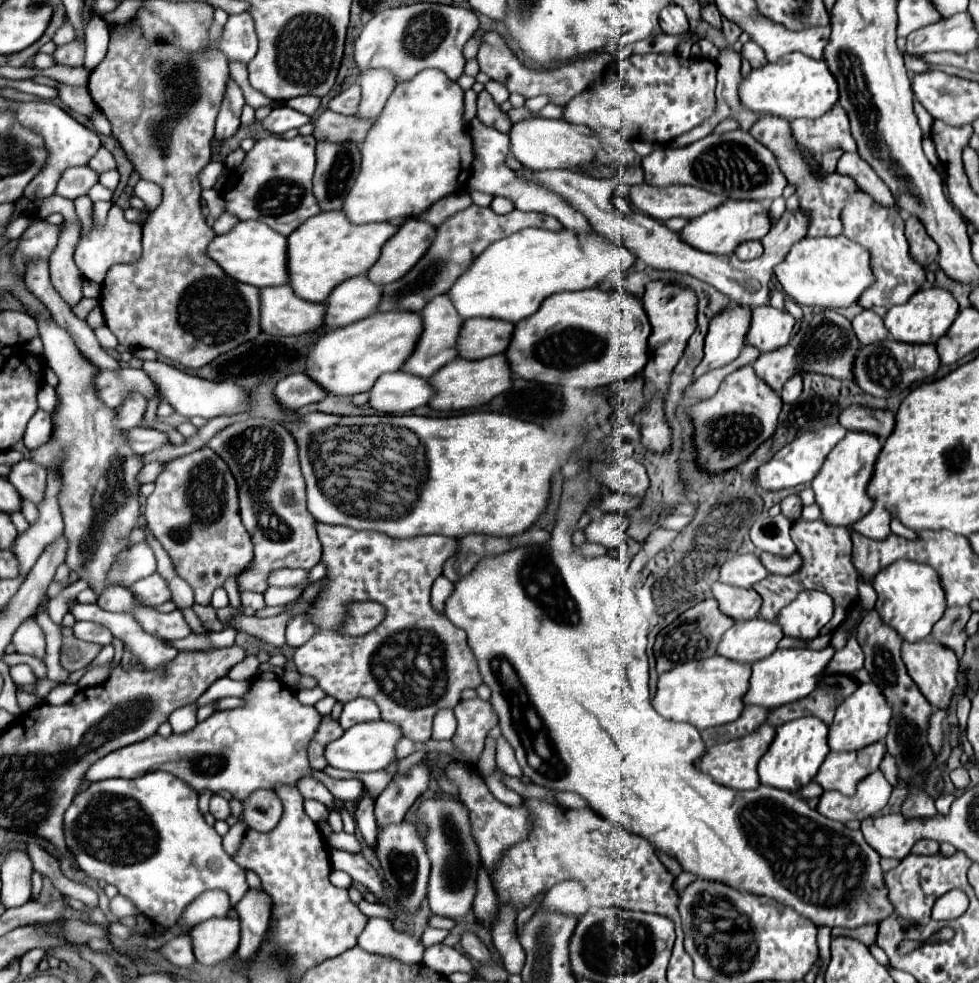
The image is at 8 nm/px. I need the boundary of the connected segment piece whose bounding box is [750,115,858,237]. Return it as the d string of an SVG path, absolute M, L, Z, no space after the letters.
M758 115L758 119L760 121L750 129L750 133L778 157L780 169L786 175L788 183L798 187L796 195L800 197L800 207L808 209L812 213L808 237L836 237L836 235L840 235L842 233L840 211L844 209L850 193L854 193L858 189L856 183L848 177L838 175L838 173L832 173L824 181L818 181L818 173L812 173L810 167L806 165L806 161L800 155L800 147L790 133L790 121L780 119L780 117L772 117L772 115Z

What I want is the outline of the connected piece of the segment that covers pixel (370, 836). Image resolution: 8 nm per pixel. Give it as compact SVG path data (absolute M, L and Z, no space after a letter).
M368 793L358 803L356 823L358 823L358 829L364 837L364 841L374 849L376 847L376 837L378 837L378 825L376 825L376 819L374 819L374 799Z

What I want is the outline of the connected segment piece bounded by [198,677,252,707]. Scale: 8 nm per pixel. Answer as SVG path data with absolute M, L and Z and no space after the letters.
M222 677L218 681L214 681L214 685L198 699L198 705L206 705L210 701L216 701L220 697L242 697L250 691L252 683L250 681L232 681L228 677Z

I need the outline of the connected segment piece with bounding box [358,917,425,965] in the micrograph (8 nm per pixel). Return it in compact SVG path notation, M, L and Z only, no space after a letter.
M368 917L366 929L364 929L362 935L358 937L358 947L366 949L366 951L370 951L370 953L378 953L378 955L396 958L408 965L419 964L422 961L425 951L420 939L396 931L396 929L390 925L390 921L384 919L384 917Z

